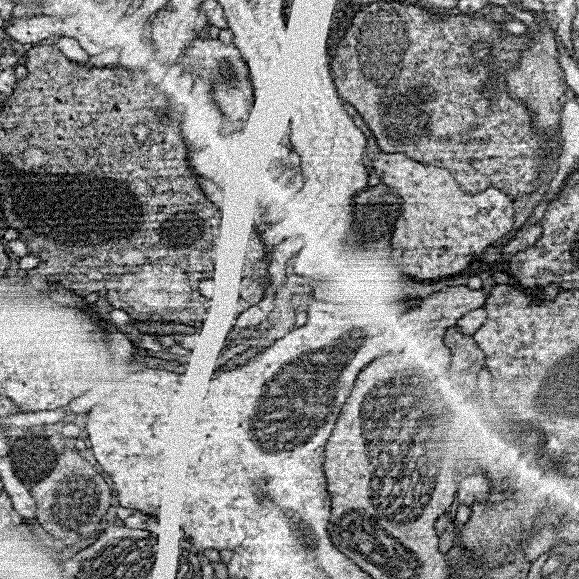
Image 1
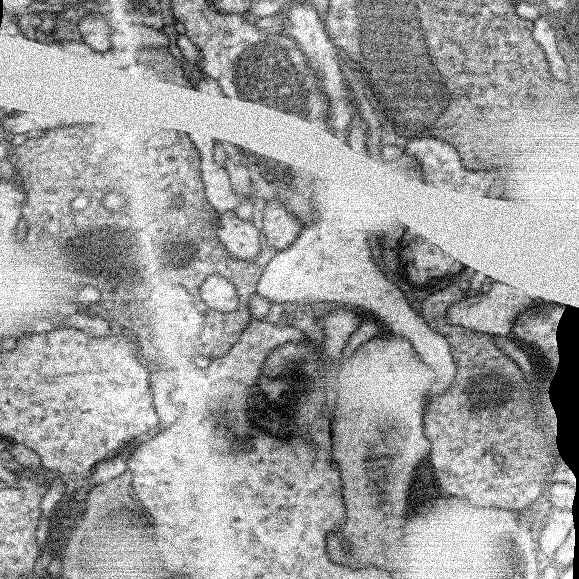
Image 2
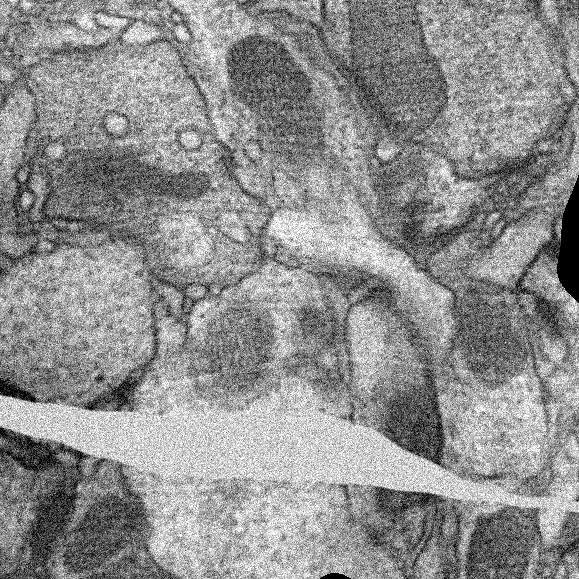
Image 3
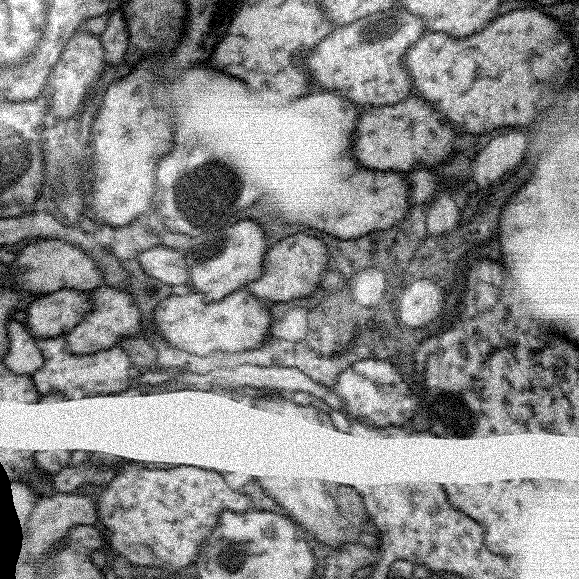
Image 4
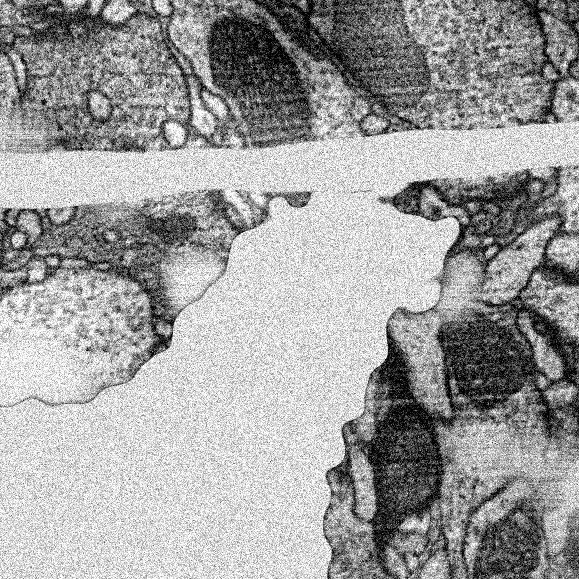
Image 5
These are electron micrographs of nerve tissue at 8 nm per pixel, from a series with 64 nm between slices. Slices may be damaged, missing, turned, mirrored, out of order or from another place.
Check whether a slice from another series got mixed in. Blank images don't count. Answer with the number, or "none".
4

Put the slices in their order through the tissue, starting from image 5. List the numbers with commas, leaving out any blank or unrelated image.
5, 3, 2, 1

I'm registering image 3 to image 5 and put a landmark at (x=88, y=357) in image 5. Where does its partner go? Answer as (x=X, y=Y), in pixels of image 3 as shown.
(x=92, y=337)

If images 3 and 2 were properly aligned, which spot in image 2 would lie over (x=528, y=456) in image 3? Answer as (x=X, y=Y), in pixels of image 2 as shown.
(x=527, y=484)

